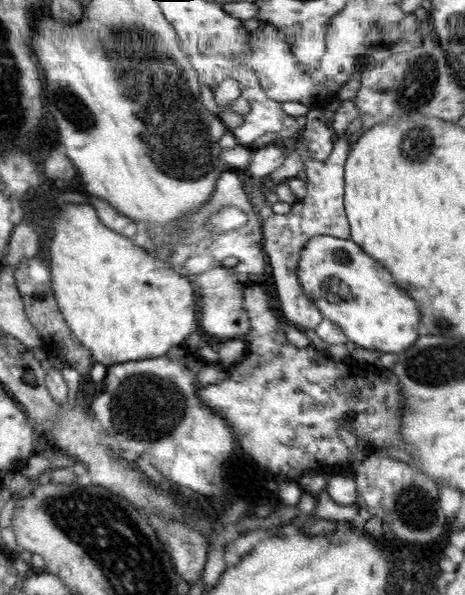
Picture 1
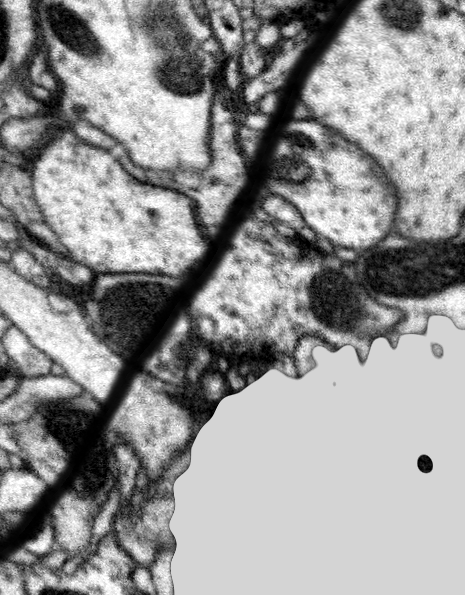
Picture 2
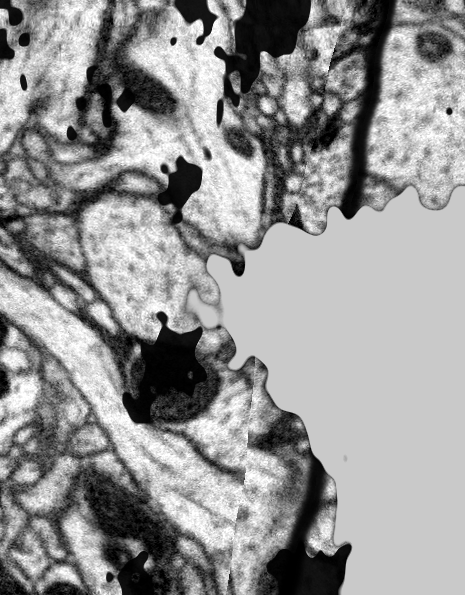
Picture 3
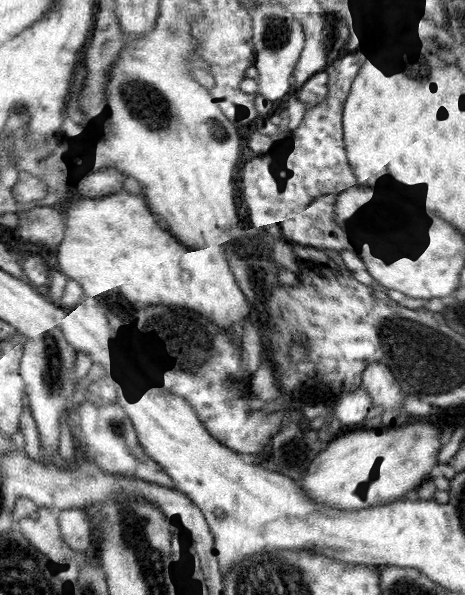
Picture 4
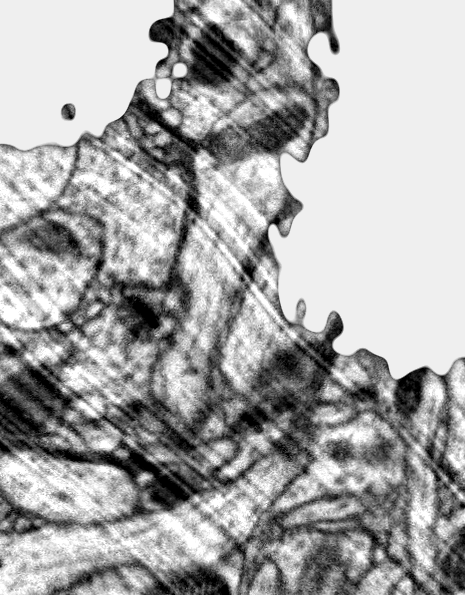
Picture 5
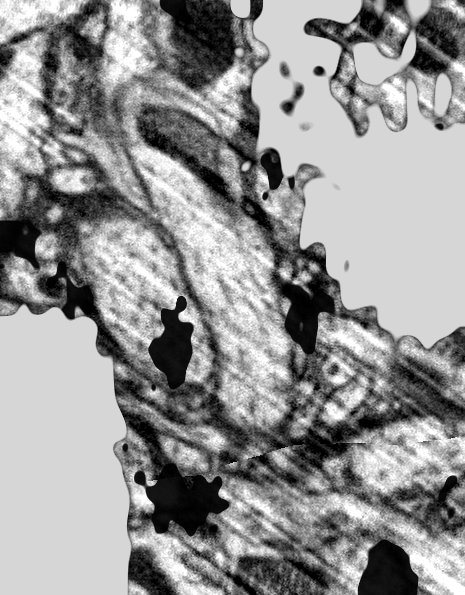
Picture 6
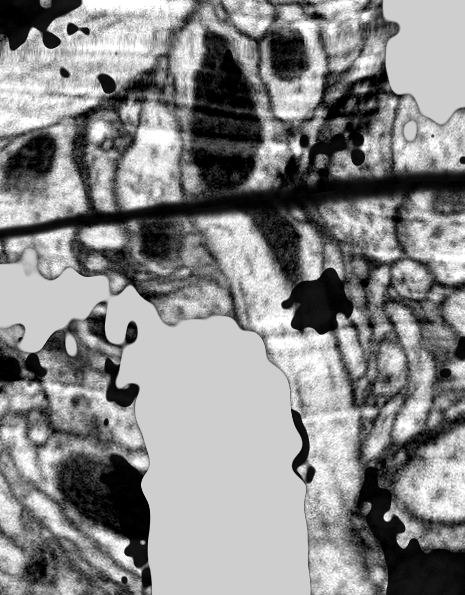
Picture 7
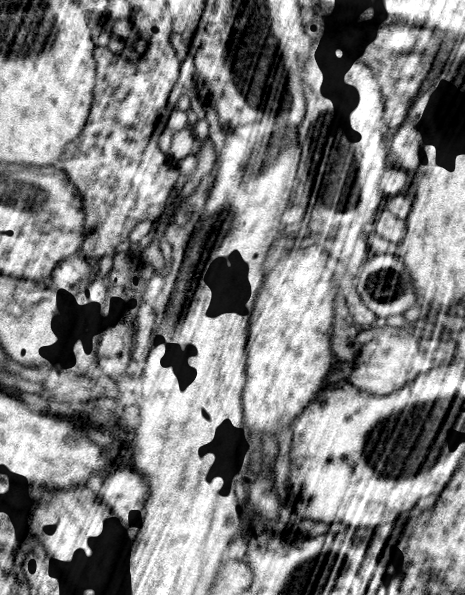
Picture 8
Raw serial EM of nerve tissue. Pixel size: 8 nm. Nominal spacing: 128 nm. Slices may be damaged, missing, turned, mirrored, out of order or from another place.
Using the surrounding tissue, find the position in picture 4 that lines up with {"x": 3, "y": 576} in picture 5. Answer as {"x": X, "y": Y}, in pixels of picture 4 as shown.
{"x": 449, "y": 548}

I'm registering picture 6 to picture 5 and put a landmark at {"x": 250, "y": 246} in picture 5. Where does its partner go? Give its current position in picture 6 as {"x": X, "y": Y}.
{"x": 181, "y": 243}

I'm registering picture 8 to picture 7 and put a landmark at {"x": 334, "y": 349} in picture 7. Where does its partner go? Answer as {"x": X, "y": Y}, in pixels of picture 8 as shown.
{"x": 165, "y": 330}

